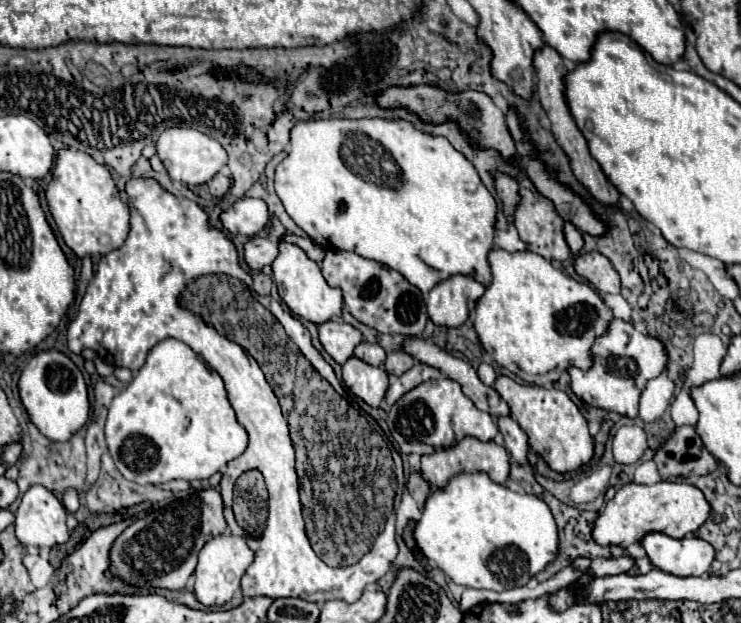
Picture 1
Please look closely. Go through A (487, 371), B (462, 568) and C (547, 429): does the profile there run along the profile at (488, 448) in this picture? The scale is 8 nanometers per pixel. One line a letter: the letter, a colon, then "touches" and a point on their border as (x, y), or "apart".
A: apart
B: touches (471, 471)
C: apart

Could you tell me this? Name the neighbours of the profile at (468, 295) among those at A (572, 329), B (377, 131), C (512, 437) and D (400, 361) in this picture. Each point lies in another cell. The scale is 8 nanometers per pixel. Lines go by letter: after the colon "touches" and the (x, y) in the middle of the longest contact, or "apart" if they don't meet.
A: touches (475, 301)
B: touches (453, 274)
C: apart
D: apart

